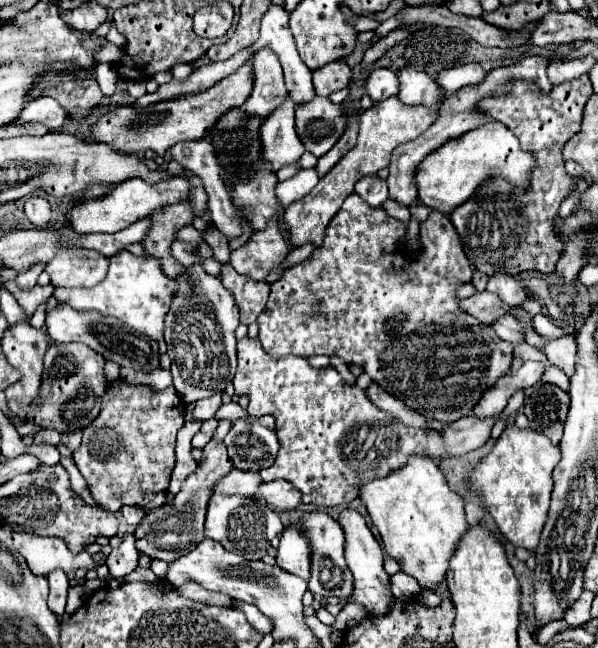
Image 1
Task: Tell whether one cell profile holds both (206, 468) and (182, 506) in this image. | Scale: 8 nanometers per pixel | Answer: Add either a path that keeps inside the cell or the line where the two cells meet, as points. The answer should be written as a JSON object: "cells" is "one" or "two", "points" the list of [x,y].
{"cells":"one","points":[[196,485],[179,504]]}

